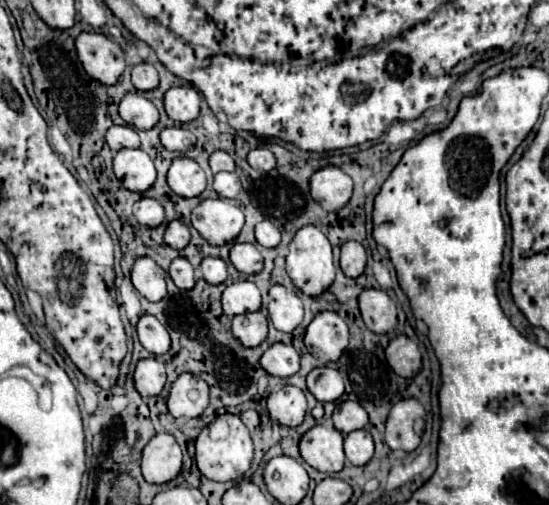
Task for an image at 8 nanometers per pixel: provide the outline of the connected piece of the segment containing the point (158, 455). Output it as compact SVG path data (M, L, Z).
M156 434L142 452L142 476L148 482L164 484L178 476L182 450L172 434Z

